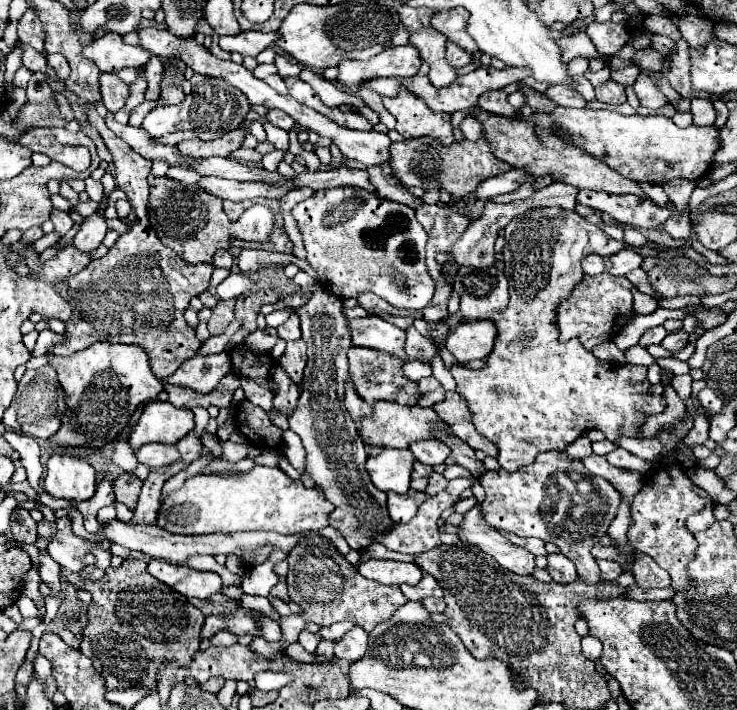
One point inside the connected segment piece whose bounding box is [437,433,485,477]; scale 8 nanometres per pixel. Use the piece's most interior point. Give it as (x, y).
(463, 455)

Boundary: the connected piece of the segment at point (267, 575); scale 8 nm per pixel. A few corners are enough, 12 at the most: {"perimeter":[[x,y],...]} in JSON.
{"perimeter":[[273,551],[261,567],[243,575],[243,591],[269,597],[279,583],[275,563],[287,555]]}

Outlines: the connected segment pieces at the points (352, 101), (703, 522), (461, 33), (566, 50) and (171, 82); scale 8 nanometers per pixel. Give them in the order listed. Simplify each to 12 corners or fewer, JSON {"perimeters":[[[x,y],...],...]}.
{"perimeters":[[[303,69],[299,77],[309,83],[327,107],[363,101],[325,77]],[[709,509],[687,519],[693,533],[705,531],[715,519]],[[467,9],[433,11],[431,25],[465,51],[477,51],[467,33]],[[581,31],[557,41],[563,61],[575,57],[601,59],[591,39]],[[165,57],[159,99],[177,105],[185,99],[181,83],[187,65]]]}

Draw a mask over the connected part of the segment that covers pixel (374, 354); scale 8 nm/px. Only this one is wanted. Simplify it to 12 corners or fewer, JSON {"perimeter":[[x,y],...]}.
{"perimeter":[[351,347],[349,373],[367,403],[415,405],[417,383],[403,361]]}

